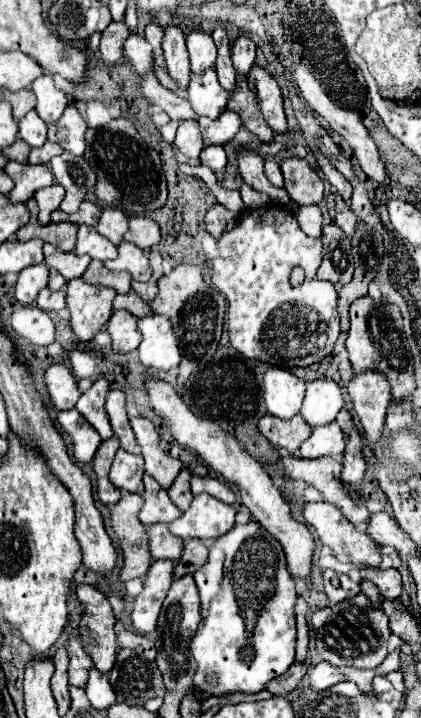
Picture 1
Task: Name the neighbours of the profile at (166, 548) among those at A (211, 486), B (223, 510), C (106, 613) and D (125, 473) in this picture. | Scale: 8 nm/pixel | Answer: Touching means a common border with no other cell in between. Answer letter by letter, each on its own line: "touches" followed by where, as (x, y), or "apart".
A: apart
B: touches (173, 533)
C: apart
D: apart

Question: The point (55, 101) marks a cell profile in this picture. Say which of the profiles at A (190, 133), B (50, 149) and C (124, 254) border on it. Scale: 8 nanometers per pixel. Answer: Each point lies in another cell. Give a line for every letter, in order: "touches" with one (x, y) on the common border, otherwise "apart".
A: apart
B: apart
C: apart

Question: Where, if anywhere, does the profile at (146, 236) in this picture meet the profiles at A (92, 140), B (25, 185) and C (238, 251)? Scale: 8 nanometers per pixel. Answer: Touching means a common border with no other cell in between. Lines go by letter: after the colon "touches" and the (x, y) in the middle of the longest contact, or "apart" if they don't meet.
A: touches (138, 216)
B: apart
C: apart

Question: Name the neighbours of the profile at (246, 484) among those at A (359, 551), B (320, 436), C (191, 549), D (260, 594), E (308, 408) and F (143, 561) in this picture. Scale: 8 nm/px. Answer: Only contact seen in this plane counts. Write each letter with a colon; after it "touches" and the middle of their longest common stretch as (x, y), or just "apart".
A: touches (310, 530)
B: apart
C: apart
D: touches (283, 552)
E: apart
F: apart

